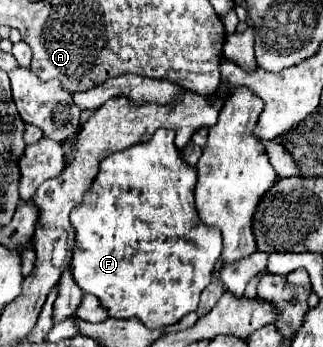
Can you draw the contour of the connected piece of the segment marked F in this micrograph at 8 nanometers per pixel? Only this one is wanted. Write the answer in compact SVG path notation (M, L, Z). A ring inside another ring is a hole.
M159 129L149 141L133 145L131 149L125 149L125 151L117 151L117 153L105 157L99 163L99 173L97 173L87 197L83 197L81 205L77 205L71 211L71 223L75 227L75 239L77 239L75 241L75 253L71 257L71 267L73 267L73 277L79 283L79 287L85 293L95 295L99 299L99 303L103 305L103 309L107 309L109 317L115 317L115 319L137 317L149 329L161 329L161 327L179 323L183 315L187 315L187 313L197 309L201 291L213 279L213 271L215 271L219 253L223 251L223 241L219 237L219 229L207 229L207 225L203 225L203 221L199 221L199 213L197 213L197 207L195 207L195 183L197 183L197 171L195 171L195 167L189 167L181 159L181 153L173 145L173 133L169 129Z

